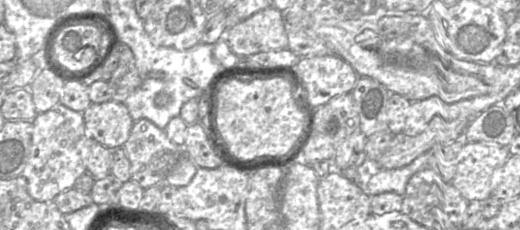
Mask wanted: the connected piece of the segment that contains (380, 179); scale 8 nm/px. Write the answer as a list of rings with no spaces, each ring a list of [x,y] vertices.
[[[427,153],[401,168],[373,169],[364,191],[370,196],[384,192],[395,192],[402,196],[411,176],[426,167],[428,167]]]

